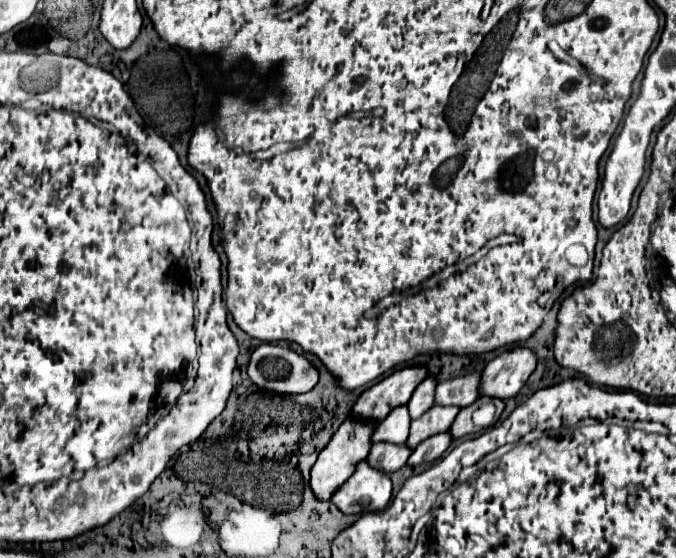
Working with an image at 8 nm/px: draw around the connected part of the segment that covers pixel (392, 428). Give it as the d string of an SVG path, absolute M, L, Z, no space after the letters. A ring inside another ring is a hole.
M398 406L394 408L388 418L384 418L374 434L372 434L372 444L376 442L392 442L392 444L404 444L408 438L408 430L410 430L410 418L408 418L408 408L406 406Z

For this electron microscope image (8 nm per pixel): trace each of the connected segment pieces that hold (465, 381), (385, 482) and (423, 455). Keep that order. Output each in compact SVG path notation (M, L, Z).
M466 374L446 380L436 386L434 404L456 406L456 408L470 406L472 402L478 400L478 382L480 382L480 374Z
M360 462L356 472L344 482L344 486L332 496L332 504L342 514L360 514L360 512L378 512L384 510L392 496L390 478L368 466L368 462Z
M448 432L436 434L436 436L424 440L424 442L418 444L418 446L414 448L414 452L410 454L408 466L418 466L418 464L422 464L422 462L434 462L434 460L438 460L438 458L442 456L442 452L450 446L450 442L452 442L452 436L450 436Z

